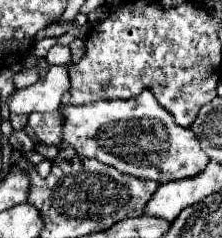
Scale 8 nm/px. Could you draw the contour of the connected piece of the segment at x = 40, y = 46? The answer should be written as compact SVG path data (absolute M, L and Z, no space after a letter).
M46 37L46 39L38 41L38 43L32 47L32 51L34 51L36 57L46 57L46 53L50 51L52 45L56 45L56 39L54 39L54 37Z

